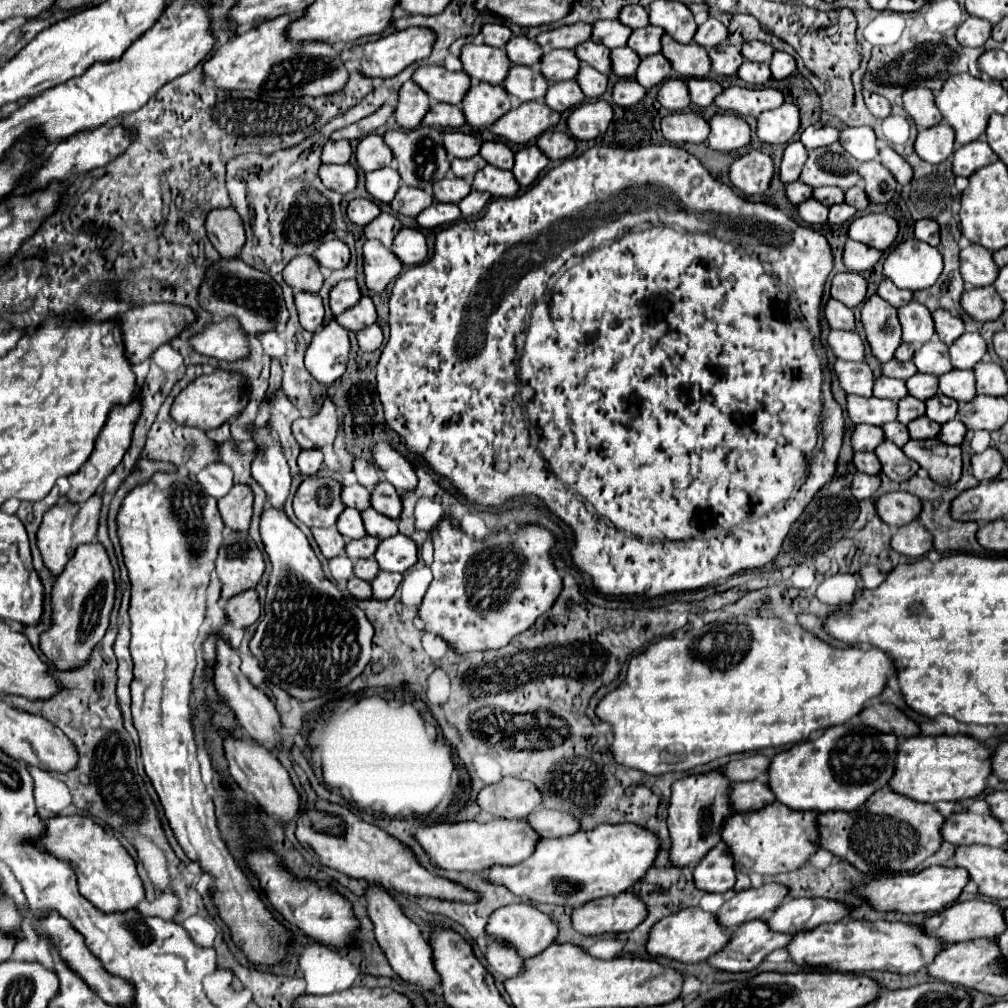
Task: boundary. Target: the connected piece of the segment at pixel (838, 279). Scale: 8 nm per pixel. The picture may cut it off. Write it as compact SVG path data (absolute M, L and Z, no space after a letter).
M856 272L836 274L832 280L832 298L844 302L848 308L856 308L866 300L866 280Z

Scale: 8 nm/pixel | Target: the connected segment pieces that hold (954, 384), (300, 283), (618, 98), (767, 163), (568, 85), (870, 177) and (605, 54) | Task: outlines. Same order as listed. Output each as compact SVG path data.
M950 370L948 374L940 376L940 392L944 396L954 398L960 404L970 402L976 396L976 378L974 372L962 372L962 370Z
M296 256L284 268L284 280L294 290L306 290L306 292L320 292L324 284L320 264L314 256Z
M626 78L614 86L612 96L618 106L634 106L644 98L644 94L646 94L646 88L642 88L634 78Z
M752 150L730 166L730 182L744 194L762 194L774 176L774 162L768 154Z
M566 80L566 82L558 82L552 84L546 92L546 104L556 110L556 112L566 112L576 108L578 104L584 102L584 92L578 88L576 80Z
M878 160L860 164L858 174L864 178L864 190L870 196L870 202L886 204L898 190L898 182L894 180L892 172L888 168L882 168Z
M586 40L586 44L580 44L576 48L576 56L584 62L584 64L590 64L592 68L596 68L598 72L602 74L610 74L610 66L612 66L612 60L610 60L610 50L602 44L596 44L592 40Z

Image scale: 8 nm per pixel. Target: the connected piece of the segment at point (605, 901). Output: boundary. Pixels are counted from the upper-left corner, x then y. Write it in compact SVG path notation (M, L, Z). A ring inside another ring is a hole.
M622 892L586 902L572 914L574 930L588 936L622 934L636 928L648 916L646 904L636 892Z

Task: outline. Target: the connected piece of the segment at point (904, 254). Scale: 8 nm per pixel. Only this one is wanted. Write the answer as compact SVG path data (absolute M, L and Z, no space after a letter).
M916 238L900 242L890 250L884 262L884 276L898 288L930 288L942 272L942 254L938 248Z

